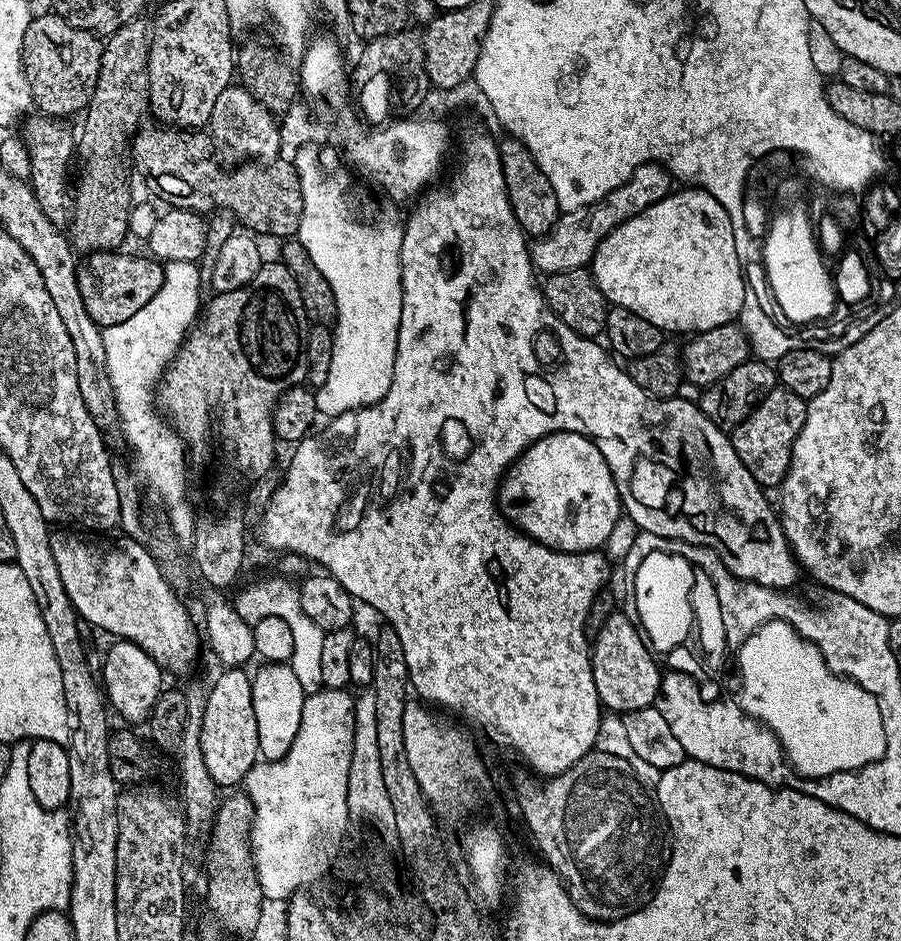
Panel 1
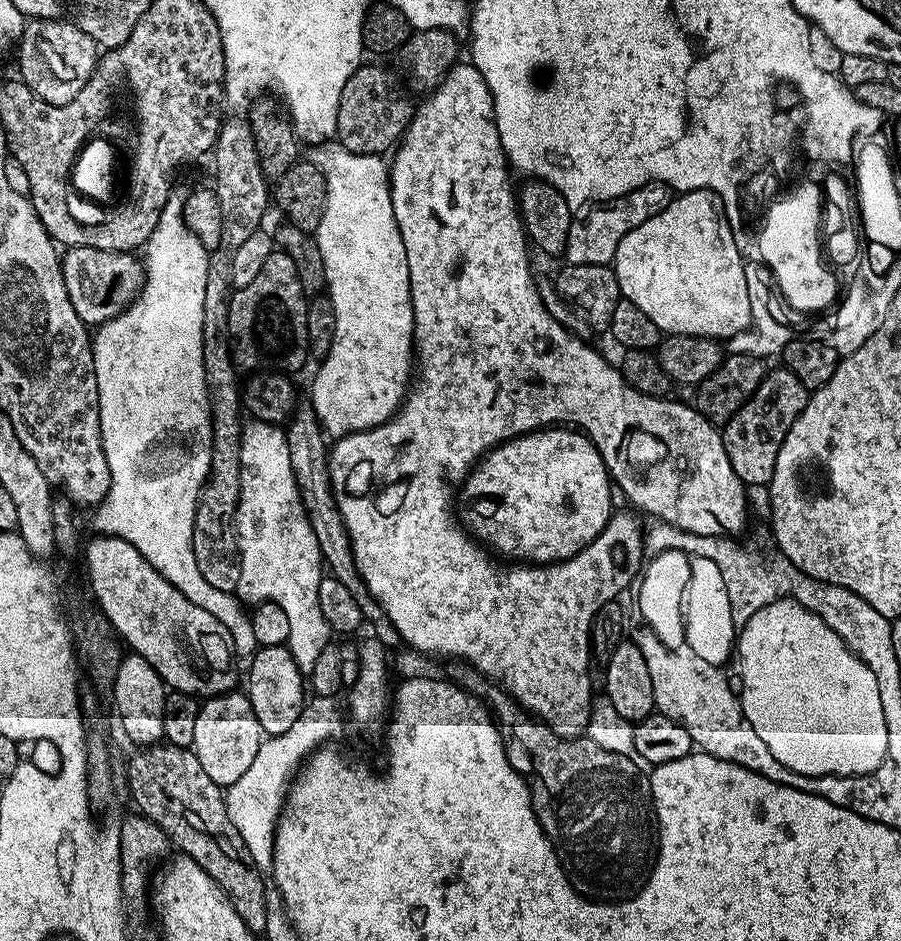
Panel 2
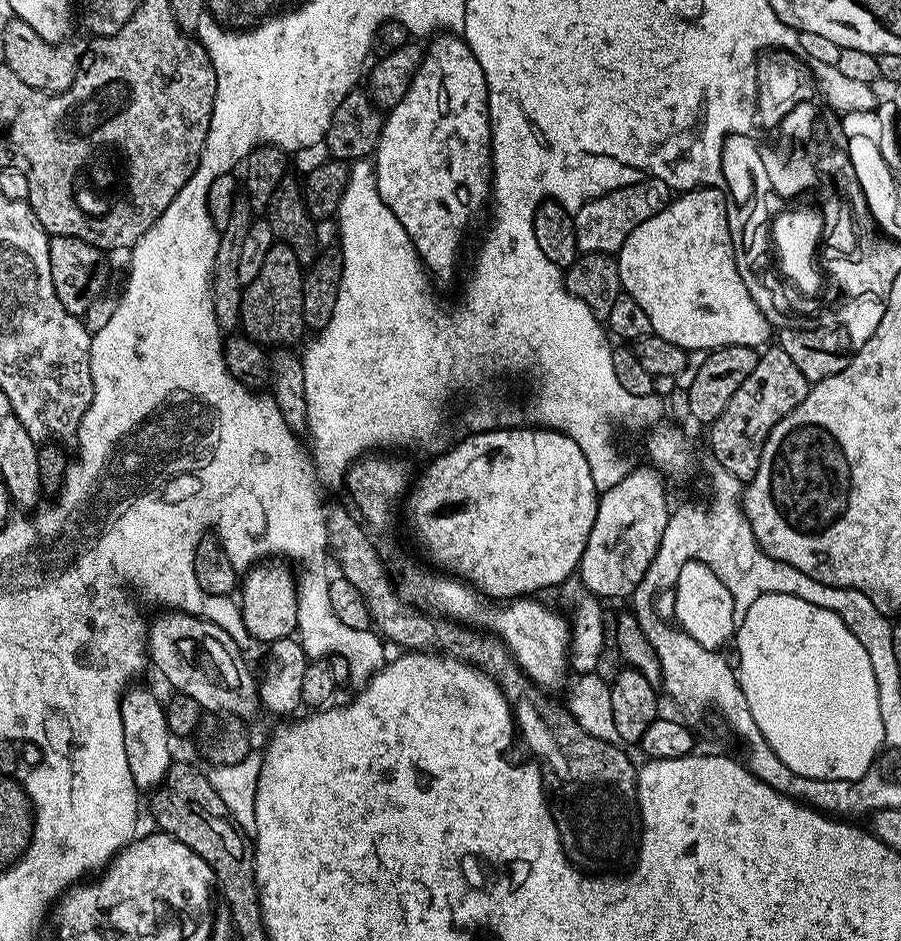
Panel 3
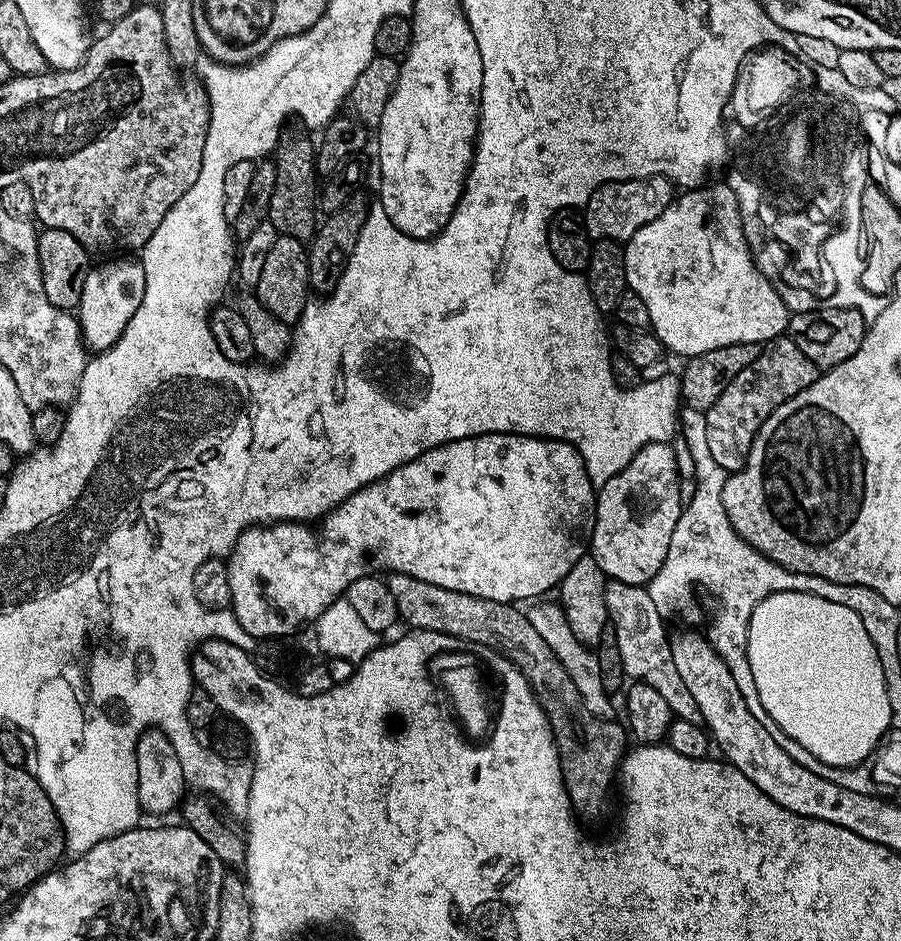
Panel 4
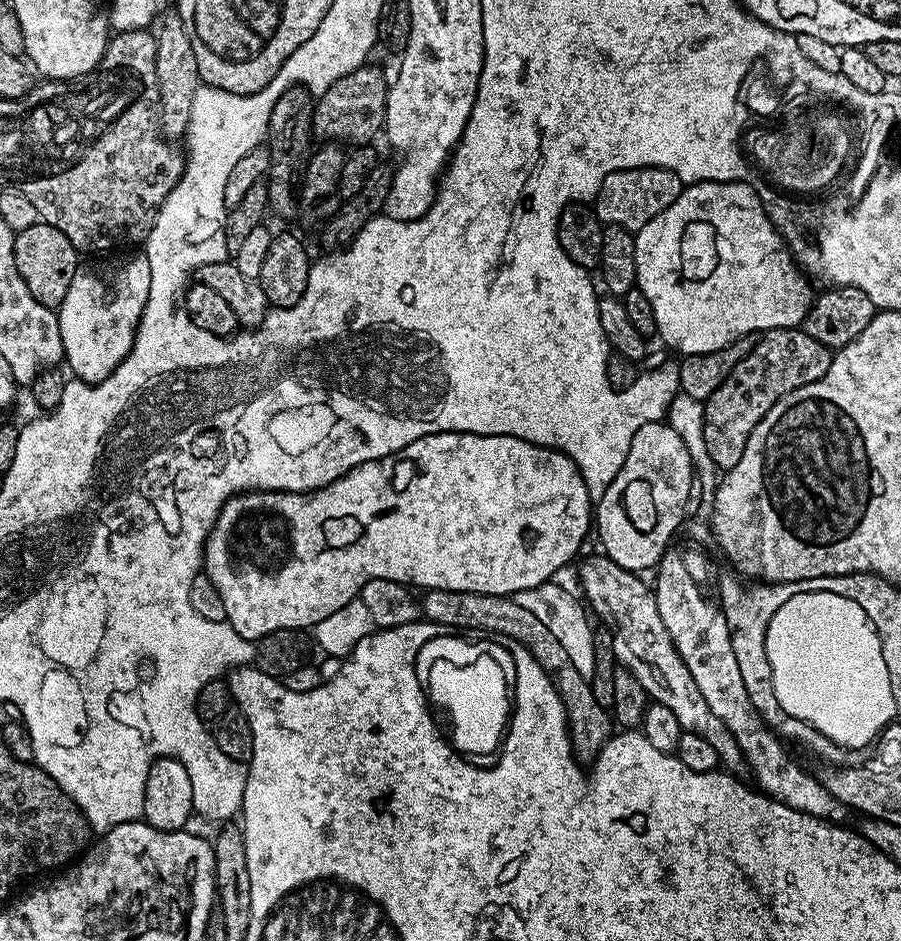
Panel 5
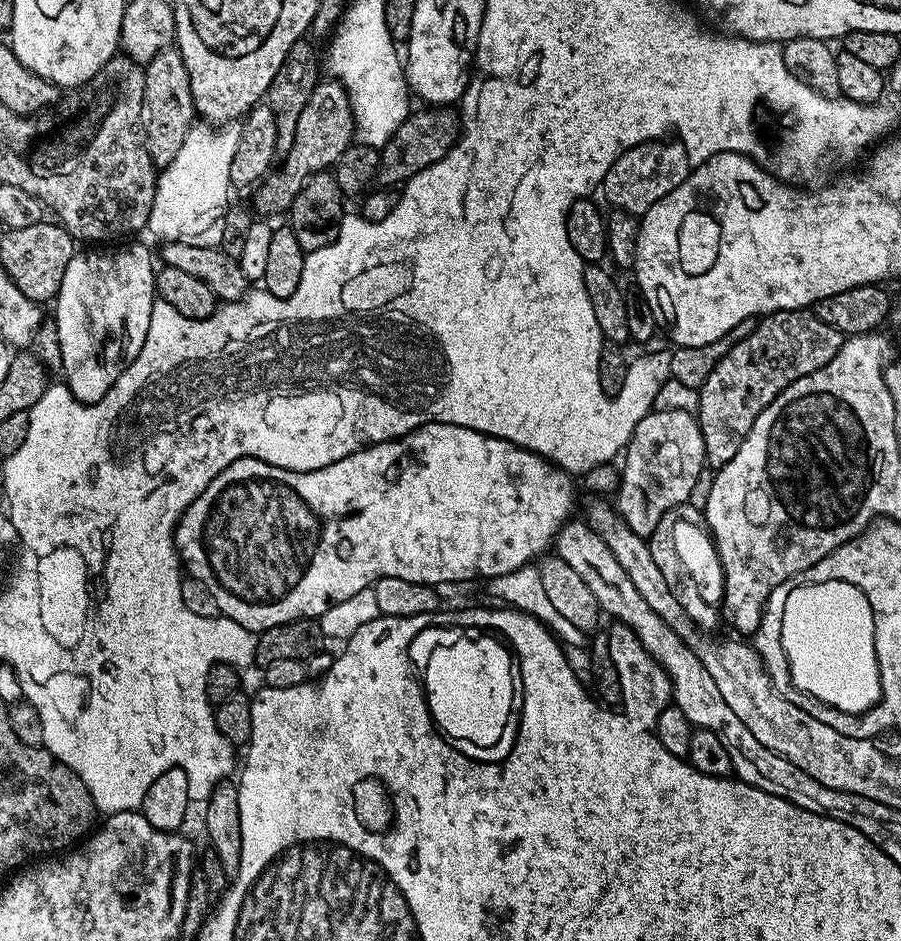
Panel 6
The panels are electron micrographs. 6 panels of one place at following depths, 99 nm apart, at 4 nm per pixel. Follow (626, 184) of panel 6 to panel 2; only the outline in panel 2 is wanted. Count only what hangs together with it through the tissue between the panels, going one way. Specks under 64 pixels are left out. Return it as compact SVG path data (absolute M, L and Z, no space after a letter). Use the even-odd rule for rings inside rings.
M651 180L648 184L640 184L638 190L624 193L617 200L596 202L580 210L585 212L577 211L570 222L570 234L566 238L563 259L567 263L582 266L611 265L616 257L618 242L622 242L622 238L626 238L634 226L642 226L642 222L654 218L654 214L662 214L662 210L670 206L673 198L674 192L669 185Z

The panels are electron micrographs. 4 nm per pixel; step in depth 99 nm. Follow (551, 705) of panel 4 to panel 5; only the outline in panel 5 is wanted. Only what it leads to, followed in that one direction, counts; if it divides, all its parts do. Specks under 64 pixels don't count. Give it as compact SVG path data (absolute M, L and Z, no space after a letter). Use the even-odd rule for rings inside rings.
M428 590L422 596L422 612L427 619L433 620L438 626L456 624L460 630L476 630L479 624L513 624L516 628L532 627L532 632L540 641L531 645L530 651L536 655L540 665L554 677L554 683L561 691L564 699L564 709L568 711L570 721L570 735L573 745L584 752L595 753L610 735L608 729L609 713L595 701L591 683L574 670L570 658L566 658L566 650L558 643L558 638L549 636L541 624L534 623L532 615L522 606L516 604L515 599L506 596L489 596L478 592L447 592L446 590Z

